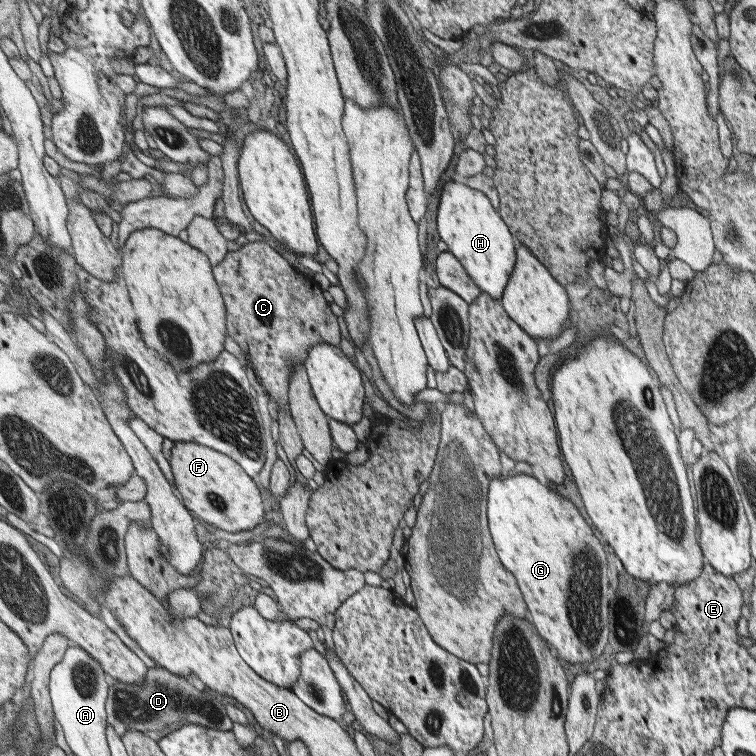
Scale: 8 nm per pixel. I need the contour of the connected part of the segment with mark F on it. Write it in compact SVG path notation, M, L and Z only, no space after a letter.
M176 442L170 463L182 501L203 521L233 533L253 530L264 522L265 504L257 479L239 461L199 443Z

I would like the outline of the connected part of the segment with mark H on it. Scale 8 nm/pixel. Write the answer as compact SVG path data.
M455 181L443 184L436 211L436 230L445 242L446 251L455 256L471 281L493 300L500 300L516 256L508 226L486 193Z

